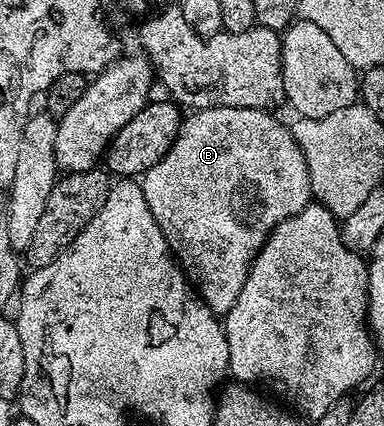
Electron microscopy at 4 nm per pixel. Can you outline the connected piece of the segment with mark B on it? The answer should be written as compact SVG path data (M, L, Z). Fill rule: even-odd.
M216 105L210 109L190 112L182 120L181 130L177 133L177 138L171 143L167 155L163 155L163 159L159 159L159 163L155 163L155 167L148 169L139 181L143 195L147 199L147 207L151 207L151 215L155 219L155 223L159 223L165 236L165 242L168 243L177 264L181 266L190 286L200 297L202 303L218 315L229 313L231 307L235 307L235 299L239 299L239 291L243 289L243 283L249 274L249 267L257 258L260 249L265 246L274 227L307 208L314 196L313 188L309 182L307 163L303 159L303 151L295 143L292 128L288 124L280 125L272 117L273 115L272 112L264 109L244 109L243 107L227 107L226 105Z

